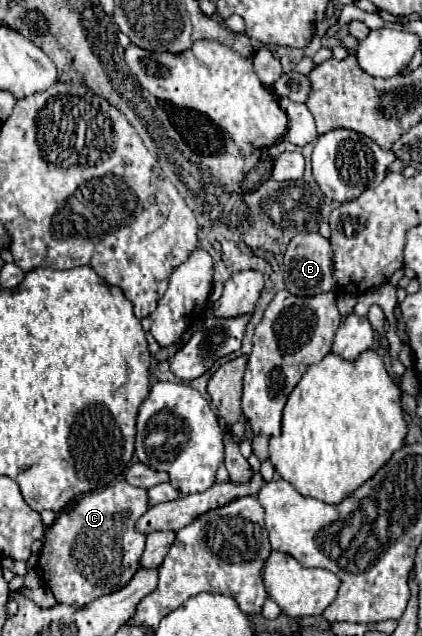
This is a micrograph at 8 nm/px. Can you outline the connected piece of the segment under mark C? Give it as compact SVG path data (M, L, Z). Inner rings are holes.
M119 481L113 487L85 493L71 509L57 515L45 535L45 547L39 557L43 581L53 591L57 603L83 607L97 597L123 589L133 579L147 537L135 529L135 521L147 509L147 489Z

